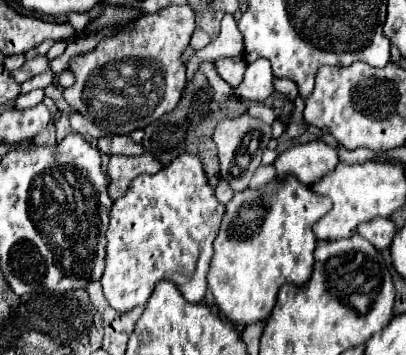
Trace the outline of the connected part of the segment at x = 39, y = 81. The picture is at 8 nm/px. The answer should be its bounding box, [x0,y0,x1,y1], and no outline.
[22,72,54,92]

